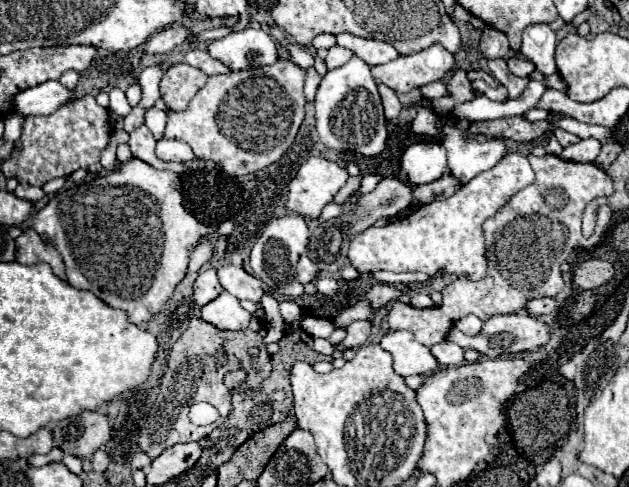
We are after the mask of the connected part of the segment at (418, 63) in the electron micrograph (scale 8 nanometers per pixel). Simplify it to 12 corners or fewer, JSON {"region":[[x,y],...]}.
{"region":[[440,44],[372,66],[376,82],[410,92],[444,78],[454,56]]}

